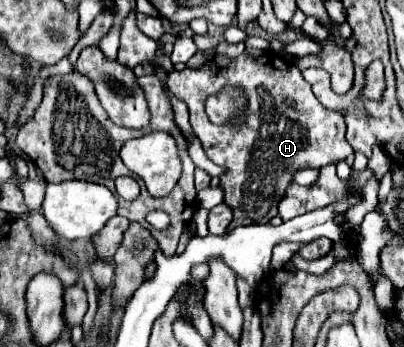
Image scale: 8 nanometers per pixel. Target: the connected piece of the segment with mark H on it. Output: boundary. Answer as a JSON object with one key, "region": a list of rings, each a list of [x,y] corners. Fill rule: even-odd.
{"region":[[[266,52],[258,58],[240,54],[236,60],[214,56],[200,70],[184,68],[182,72],[170,72],[166,84],[174,96],[188,104],[190,124],[202,142],[206,156],[214,164],[228,170],[222,176],[222,186],[224,200],[232,208],[234,220],[226,232],[236,226],[270,222],[278,212],[278,202],[290,186],[292,172],[302,168],[322,168],[324,164],[340,162],[352,154],[352,146],[344,136],[346,124],[342,114],[324,108],[312,94],[312,88],[308,88],[308,82],[302,78],[300,70],[292,62],[272,52]],[[226,86],[242,88],[246,92],[244,124],[218,126],[207,119],[206,98]],[[284,96],[296,100],[296,108],[300,108],[300,112],[284,108]]]}

